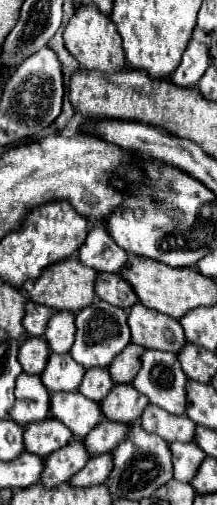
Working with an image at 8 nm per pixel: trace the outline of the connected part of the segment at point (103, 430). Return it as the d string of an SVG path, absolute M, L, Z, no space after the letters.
M103 420L99 426L95 426L87 438L85 438L85 446L89 450L91 456L95 454L103 454L103 452L111 452L119 442L123 442L129 434L133 424L127 422L111 422L111 420Z

